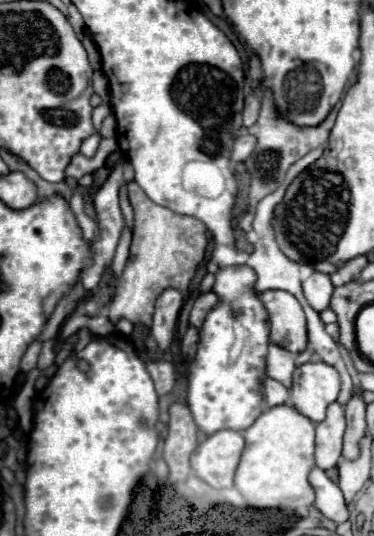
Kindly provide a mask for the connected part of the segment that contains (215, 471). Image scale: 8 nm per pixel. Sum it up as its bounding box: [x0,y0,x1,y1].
[190,430,244,488]

